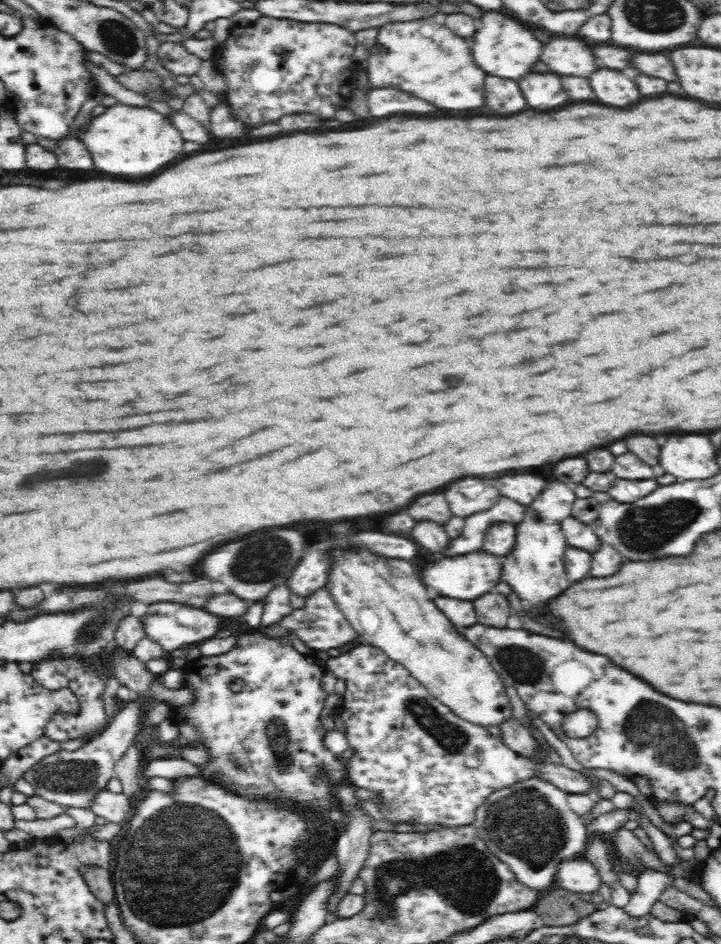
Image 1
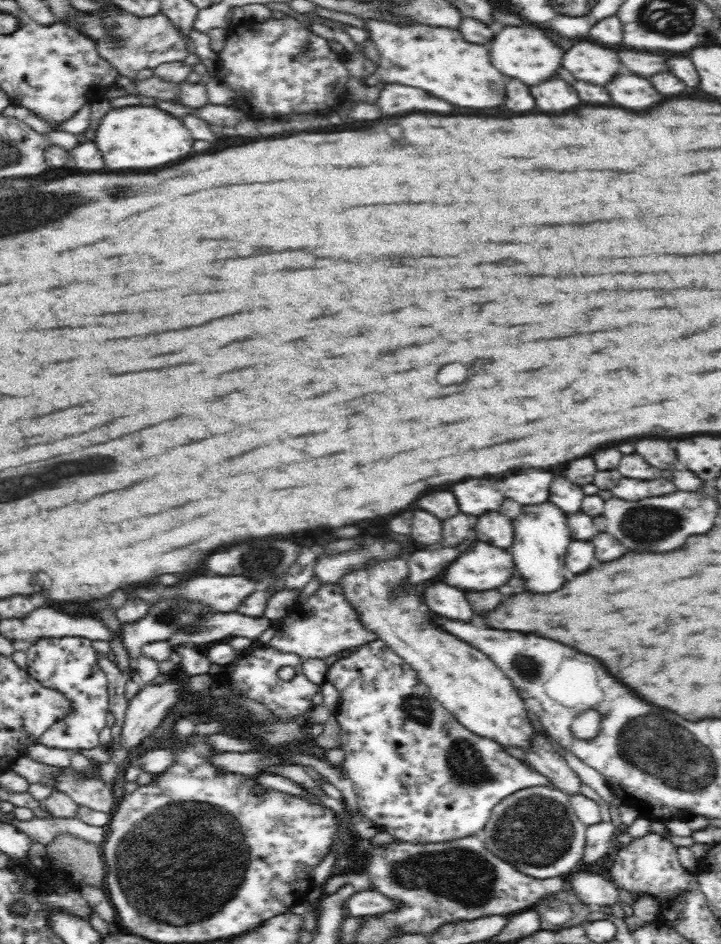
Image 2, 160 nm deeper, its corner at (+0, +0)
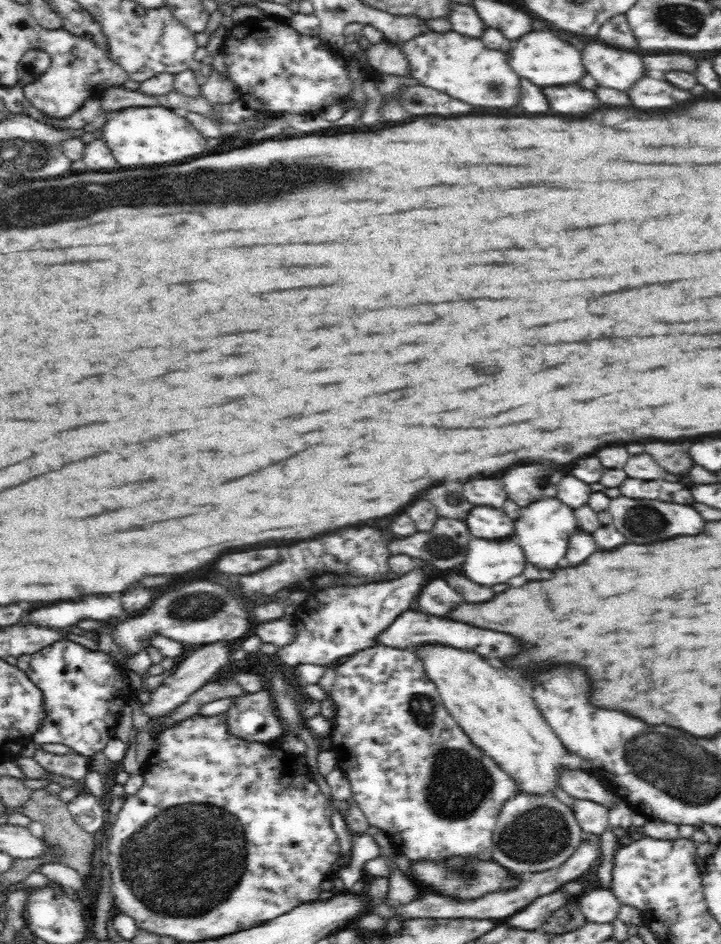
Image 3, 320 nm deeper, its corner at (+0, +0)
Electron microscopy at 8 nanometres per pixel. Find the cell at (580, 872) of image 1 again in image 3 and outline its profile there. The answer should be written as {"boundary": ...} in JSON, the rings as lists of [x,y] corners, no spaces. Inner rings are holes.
{"boundary":[[[602,885],[586,887],[575,899],[590,922],[612,922],[622,905],[613,891],[602,888]]]}

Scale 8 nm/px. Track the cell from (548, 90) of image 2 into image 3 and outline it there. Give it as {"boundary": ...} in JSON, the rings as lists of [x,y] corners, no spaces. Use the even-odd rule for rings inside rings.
{"boundary":[[[576,84],[548,86],[548,88],[542,88],[542,94],[550,110],[558,114],[582,114],[598,106],[598,100],[594,98],[594,94]]]}

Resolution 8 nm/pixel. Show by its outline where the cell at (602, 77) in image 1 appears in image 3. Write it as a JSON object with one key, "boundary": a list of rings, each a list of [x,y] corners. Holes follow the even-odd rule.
{"boundary":[[[638,78],[630,90],[626,92],[628,100],[632,106],[640,108],[640,110],[652,110],[652,108],[666,108],[672,106],[680,100],[688,100],[690,92],[678,90],[668,82],[662,80],[654,80],[654,78]]]}

